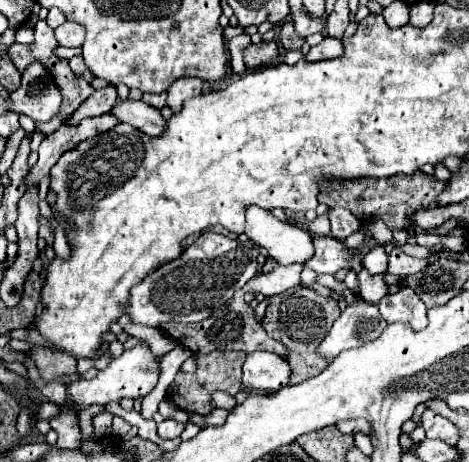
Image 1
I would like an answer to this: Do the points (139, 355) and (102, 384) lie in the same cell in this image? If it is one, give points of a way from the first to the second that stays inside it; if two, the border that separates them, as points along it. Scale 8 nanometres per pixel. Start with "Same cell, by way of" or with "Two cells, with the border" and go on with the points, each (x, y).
Same cell, by way of (124, 377)

